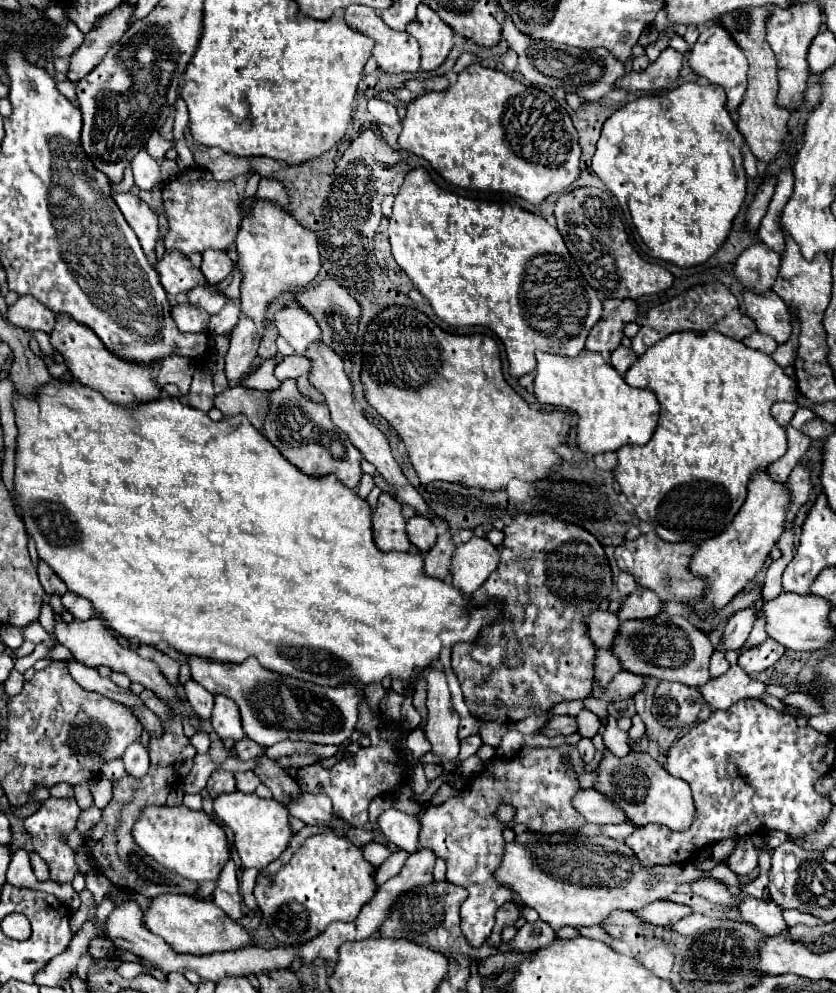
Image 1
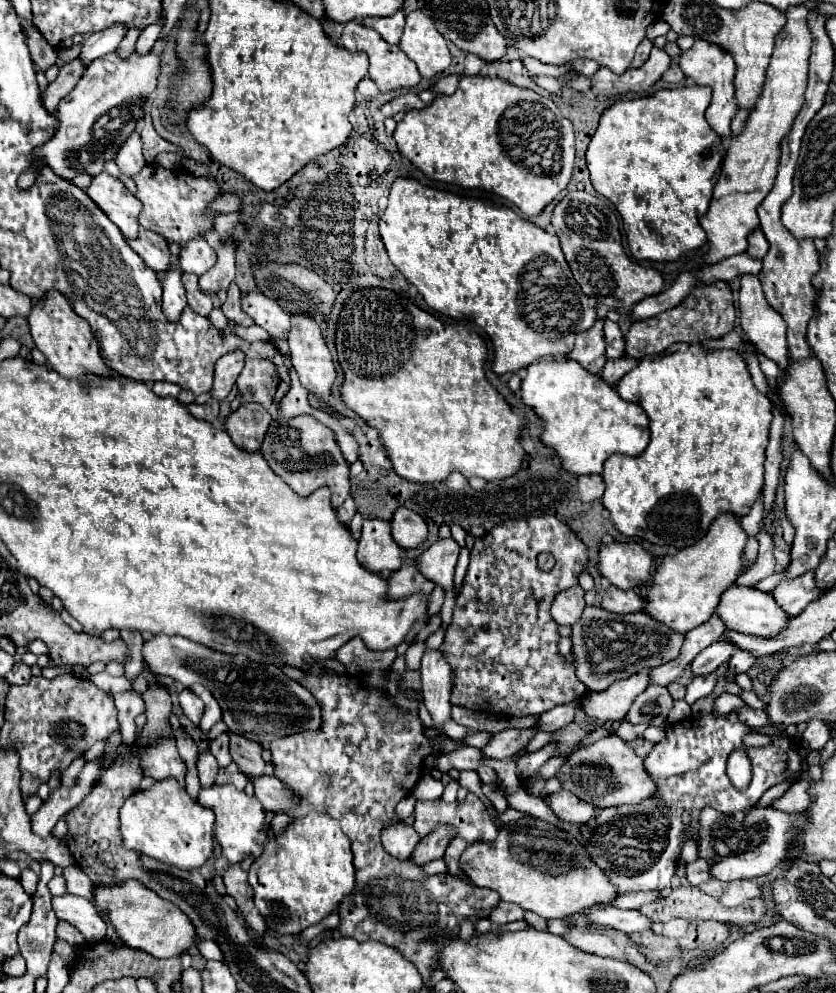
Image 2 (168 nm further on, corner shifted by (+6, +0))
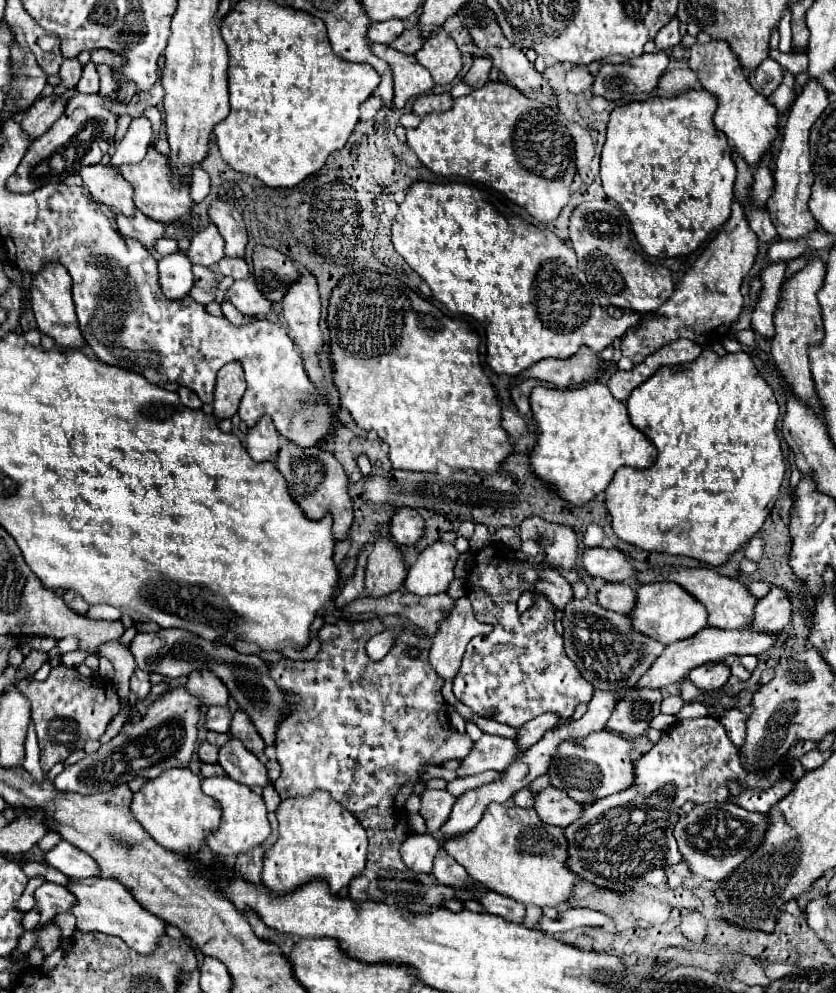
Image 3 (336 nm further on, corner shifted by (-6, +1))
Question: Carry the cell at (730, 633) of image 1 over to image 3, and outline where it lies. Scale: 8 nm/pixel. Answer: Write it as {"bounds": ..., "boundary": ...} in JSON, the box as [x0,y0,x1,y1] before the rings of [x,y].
{"bounds":[688,663,730,693],"boundary":[[[704,663],[688,673],[688,679],[702,691],[712,693],[718,691],[730,677],[730,669],[722,667],[722,663]]]}

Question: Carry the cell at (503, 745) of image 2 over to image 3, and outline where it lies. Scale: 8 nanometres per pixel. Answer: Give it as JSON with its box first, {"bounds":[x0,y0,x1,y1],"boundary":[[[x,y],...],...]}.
{"bounds":[456,735,514,777],"boundary":[[[482,735],[470,755],[462,759],[460,769],[456,771],[458,777],[468,777],[468,775],[478,775],[484,771],[504,771],[514,759],[514,743],[512,739],[498,737],[498,735]]]}

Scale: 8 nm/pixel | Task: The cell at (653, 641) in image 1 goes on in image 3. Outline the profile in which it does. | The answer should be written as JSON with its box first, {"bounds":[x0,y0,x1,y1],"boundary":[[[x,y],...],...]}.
{"bounds":[562,599,664,691],"boundary":[[[572,599],[562,613],[564,651],[594,689],[620,691],[634,687],[664,651],[662,643],[630,631],[630,619],[626,615],[610,613],[590,599]]]}

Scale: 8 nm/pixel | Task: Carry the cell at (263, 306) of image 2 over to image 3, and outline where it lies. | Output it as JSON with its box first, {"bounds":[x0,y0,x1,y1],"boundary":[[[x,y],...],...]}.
{"bounds":[228,279,272,315],"boundary":[[[252,279],[234,281],[228,287],[228,299],[244,315],[258,315],[258,313],[268,315],[268,311],[272,307],[272,303],[258,291],[258,287]]]}

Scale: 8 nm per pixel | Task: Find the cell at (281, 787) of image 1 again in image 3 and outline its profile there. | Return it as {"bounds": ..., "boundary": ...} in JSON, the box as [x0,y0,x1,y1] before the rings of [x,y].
{"bounds":[232,709,264,751],"boundary":[[[238,709],[236,713],[234,713],[234,719],[232,719],[232,737],[236,737],[236,739],[240,739],[250,751],[264,751],[264,743],[262,743],[262,737],[258,735],[258,731],[256,731],[256,727],[254,727],[254,723],[250,721],[250,717],[242,711],[242,709]]]}

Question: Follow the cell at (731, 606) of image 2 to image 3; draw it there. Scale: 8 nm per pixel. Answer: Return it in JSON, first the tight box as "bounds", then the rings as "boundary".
{"bounds":[636,567,758,629],"boundary":[[[662,567],[662,569],[648,569],[648,571],[638,571],[636,575],[638,583],[654,583],[654,581],[674,581],[682,589],[690,591],[690,595],[704,605],[708,613],[708,625],[718,627],[718,629],[746,629],[750,625],[750,619],[754,617],[754,605],[758,599],[746,591],[746,585],[734,579],[728,579],[724,575],[718,575],[712,569],[686,569],[686,567]]]}

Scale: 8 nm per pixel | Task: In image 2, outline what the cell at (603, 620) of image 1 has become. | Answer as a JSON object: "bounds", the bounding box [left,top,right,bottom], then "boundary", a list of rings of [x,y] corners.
{"bounds":[552,586,586,626],"boundary":[[[576,586],[576,588],[568,588],[566,592],[560,592],[554,598],[552,614],[554,614],[554,620],[558,620],[558,624],[574,626],[580,620],[584,608],[586,608],[584,590],[580,586]]]}

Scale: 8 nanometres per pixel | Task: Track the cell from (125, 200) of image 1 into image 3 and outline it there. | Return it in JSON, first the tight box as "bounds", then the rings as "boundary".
{"bounds":[80,163,136,217],"boundary":[[[96,163],[90,167],[82,167],[80,177],[90,195],[106,207],[122,211],[128,217],[136,211],[132,205],[132,187],[130,183],[126,183],[126,179],[122,179],[122,175],[118,175],[116,169]]]}

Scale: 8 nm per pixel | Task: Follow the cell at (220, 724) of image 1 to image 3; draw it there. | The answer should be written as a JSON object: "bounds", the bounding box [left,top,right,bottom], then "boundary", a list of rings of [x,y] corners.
{"bounds":[186,669,228,705],"boundary":[[[210,669],[192,671],[188,675],[186,689],[192,695],[198,695],[204,705],[226,705],[228,703],[228,689],[226,689],[226,685]]]}

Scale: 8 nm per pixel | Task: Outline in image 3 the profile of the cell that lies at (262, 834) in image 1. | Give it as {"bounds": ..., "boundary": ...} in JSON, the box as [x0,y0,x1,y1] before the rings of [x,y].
{"bounds":[202,777,270,859],"boundary":[[[208,777],[202,781],[202,791],[204,795],[210,795],[212,799],[216,799],[222,807],[222,819],[220,819],[220,827],[214,829],[210,835],[206,835],[206,845],[220,857],[224,859],[232,859],[242,851],[248,851],[250,847],[262,845],[268,835],[270,835],[270,823],[266,817],[266,805],[262,801],[260,795],[252,793],[246,785],[234,783],[228,777]]]}

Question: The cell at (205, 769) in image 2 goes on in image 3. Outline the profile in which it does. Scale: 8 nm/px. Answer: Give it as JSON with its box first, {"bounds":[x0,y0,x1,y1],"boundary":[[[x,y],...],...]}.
{"bounds":[198,741,218,763],"boundary":[[[202,741],[200,747],[198,747],[198,757],[202,763],[216,763],[216,757],[218,757],[218,747],[210,745],[208,741]]]}

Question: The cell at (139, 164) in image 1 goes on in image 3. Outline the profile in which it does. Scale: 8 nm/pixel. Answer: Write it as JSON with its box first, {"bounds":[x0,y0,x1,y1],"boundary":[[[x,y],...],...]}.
{"bounds":[112,117,152,165],"boundary":[[[146,117],[132,119],[126,135],[122,141],[116,141],[112,165],[126,165],[126,163],[140,163],[144,159],[146,149],[152,139],[152,125]]]}

